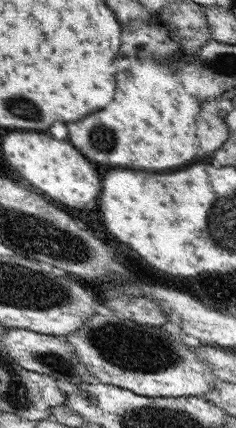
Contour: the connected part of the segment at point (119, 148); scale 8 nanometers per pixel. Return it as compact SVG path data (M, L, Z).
M130 20L129 22L126 22L126 24L122 24L122 46L120 46L120 54L122 56L118 56L118 60L116 60L116 90L114 90L114 98L112 98L112 102L108 102L108 106L104 106L102 110L98 110L98 112L92 112L92 114L86 114L82 120L78 120L78 122L66 122L66 128L68 128L68 142L78 150L78 152L82 152L88 160L94 160L94 162L98 162L98 164L108 164L108 166L122 166L122 168L126 168L126 166L136 166L136 168L132 168L132 170L168 170L168 168L178 168L178 166L182 166L182 164L188 164L188 162L192 162L192 158L196 156L196 150L197 150L197 140L196 140L196 135L194 133L194 130L196 130L196 121L199 120L199 109L200 109L200 104L197 101L197 98L194 95L188 94L183 88L182 83L186 81L186 76L181 76L179 74L179 70L177 68L177 72L172 72L170 70L170 63L172 63L172 55L174 53L177 53L177 58L179 55L179 52L182 52L181 47L174 42L174 39L170 36L170 31L169 28L166 25L151 25L148 22L141 22L138 20Z

